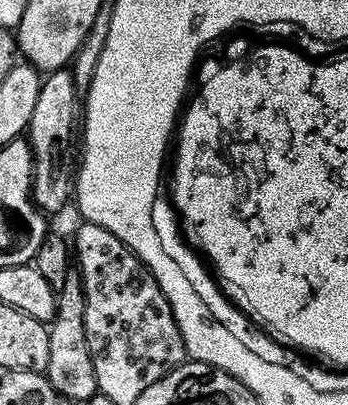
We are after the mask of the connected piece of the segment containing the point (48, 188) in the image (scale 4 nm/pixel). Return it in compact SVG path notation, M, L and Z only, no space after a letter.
M58 69L54 72L49 73L42 81L42 86L40 90L40 95L36 98L35 109L32 110L32 118L29 119L29 126L26 131L27 139L31 145L31 149L34 153L34 182L31 184L31 199L34 201L36 205L40 209L42 209L43 213L51 214L50 212L56 212L63 208L64 204L69 202L71 194L72 194L72 160L70 164L70 140L72 138L72 132L76 130L76 124L74 128L74 118L76 116L76 95L78 95L78 89L75 86L75 80L73 76L73 71L71 69Z

